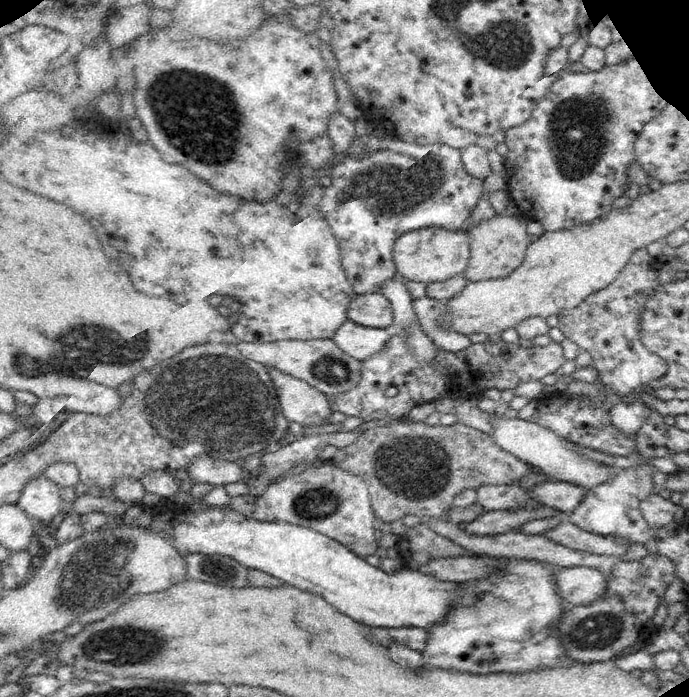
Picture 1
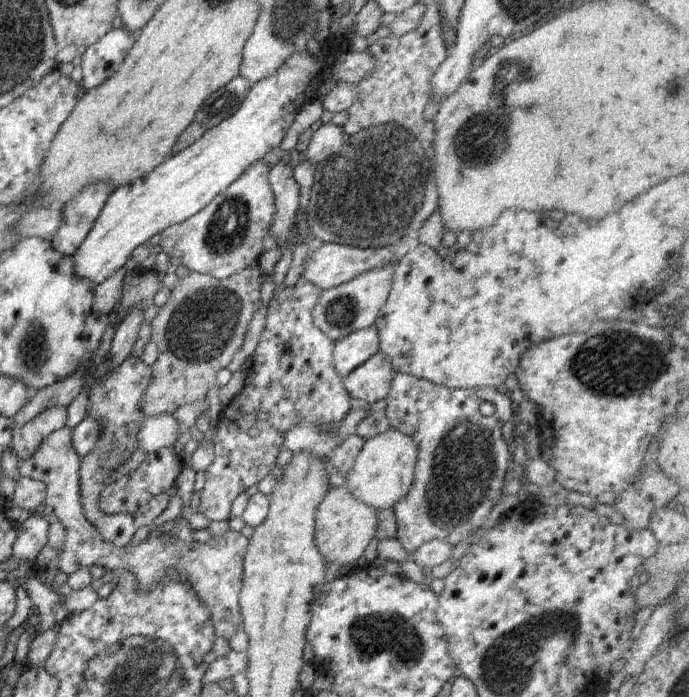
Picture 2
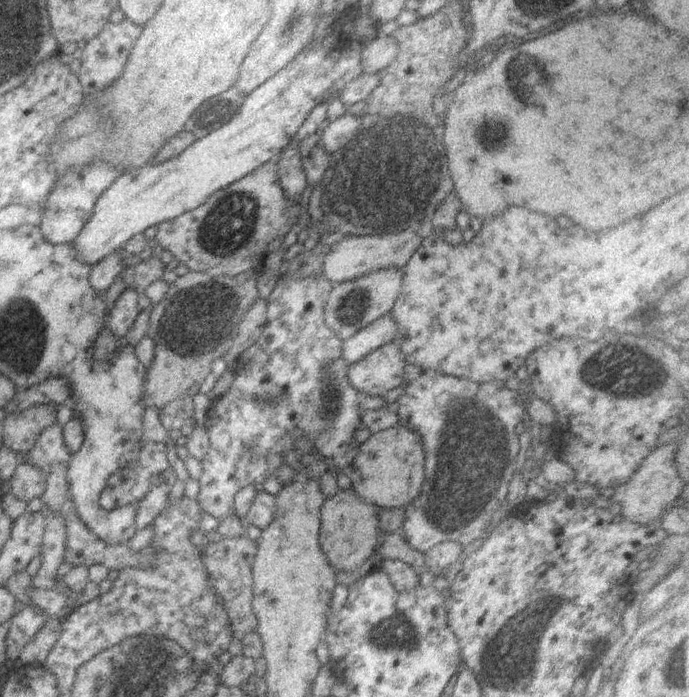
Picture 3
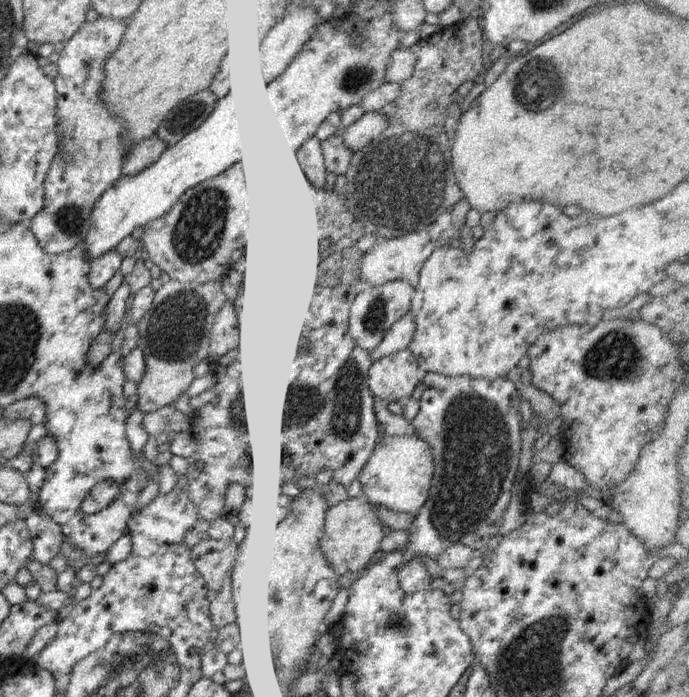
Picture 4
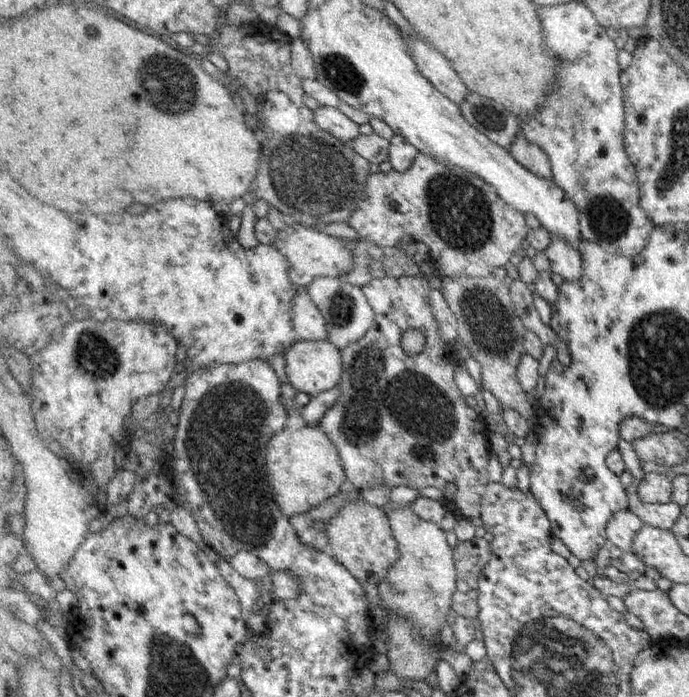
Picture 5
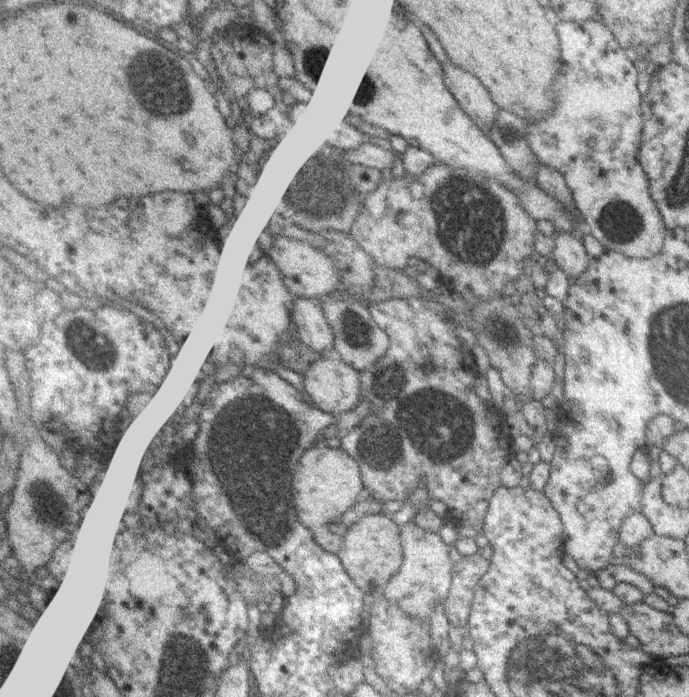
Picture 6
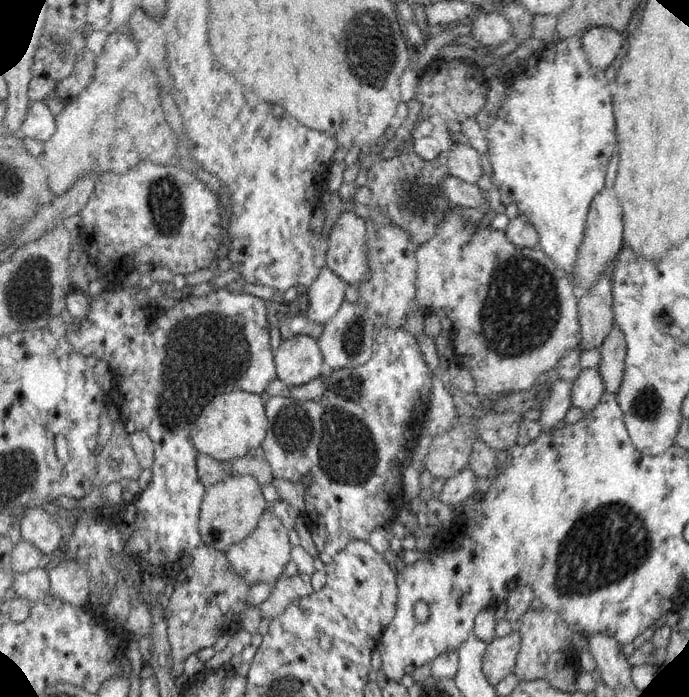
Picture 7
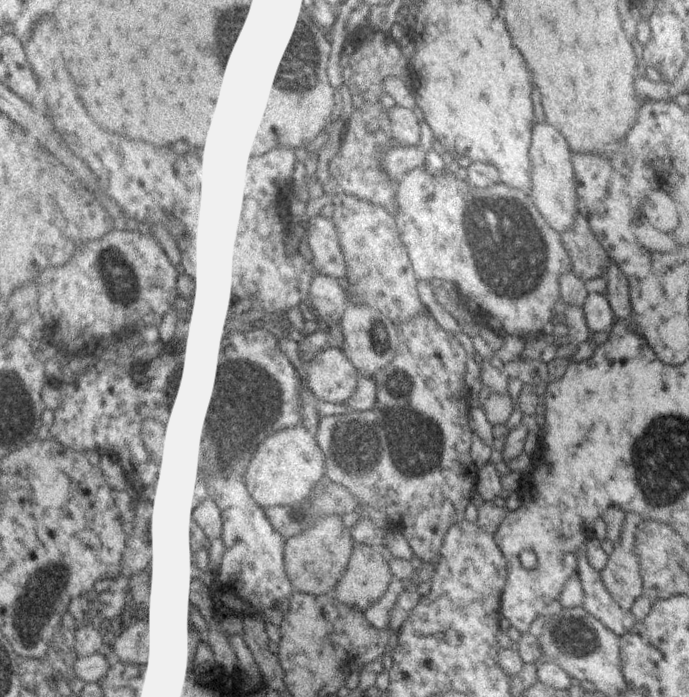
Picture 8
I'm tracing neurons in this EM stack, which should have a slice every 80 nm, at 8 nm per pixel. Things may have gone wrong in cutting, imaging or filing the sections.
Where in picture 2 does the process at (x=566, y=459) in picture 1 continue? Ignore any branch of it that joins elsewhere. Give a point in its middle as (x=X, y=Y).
(x=159, y=432)

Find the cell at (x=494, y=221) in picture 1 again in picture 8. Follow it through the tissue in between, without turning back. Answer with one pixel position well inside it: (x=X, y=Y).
(x=315, y=559)

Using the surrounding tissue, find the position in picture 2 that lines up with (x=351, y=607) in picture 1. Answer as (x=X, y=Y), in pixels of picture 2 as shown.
(x=127, y=199)

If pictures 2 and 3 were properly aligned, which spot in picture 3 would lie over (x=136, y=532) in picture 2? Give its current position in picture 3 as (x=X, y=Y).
(x=135, y=530)

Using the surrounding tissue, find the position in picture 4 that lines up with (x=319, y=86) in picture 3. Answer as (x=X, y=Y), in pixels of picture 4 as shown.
(x=329, y=88)

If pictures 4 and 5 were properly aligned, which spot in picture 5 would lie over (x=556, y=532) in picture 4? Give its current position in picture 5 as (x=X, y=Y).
(x=146, y=539)

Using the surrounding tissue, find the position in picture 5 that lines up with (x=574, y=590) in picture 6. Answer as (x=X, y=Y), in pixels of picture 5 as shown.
(x=569, y=576)

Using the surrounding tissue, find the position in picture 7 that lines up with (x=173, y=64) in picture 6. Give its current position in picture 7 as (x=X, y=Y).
(x=394, y=43)

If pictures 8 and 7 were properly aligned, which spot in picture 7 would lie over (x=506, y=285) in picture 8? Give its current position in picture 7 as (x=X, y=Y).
(x=505, y=335)

